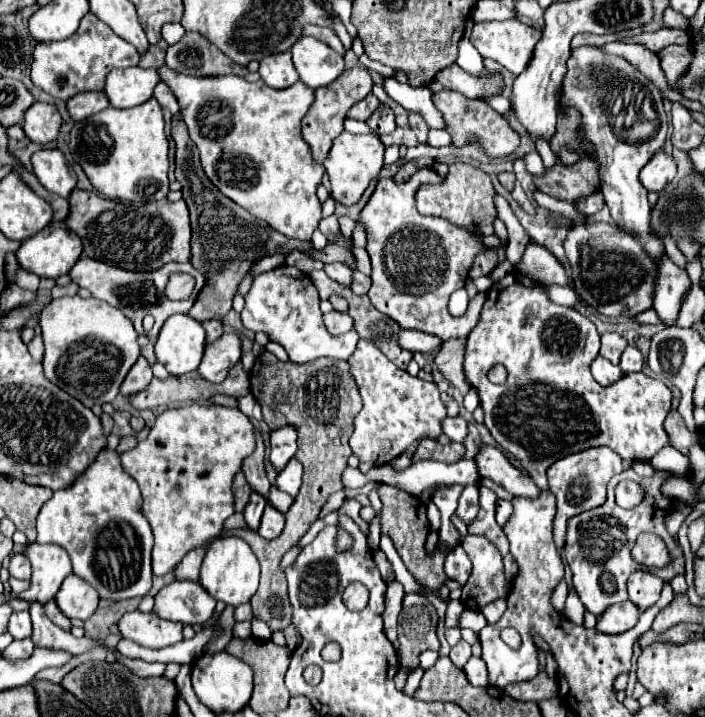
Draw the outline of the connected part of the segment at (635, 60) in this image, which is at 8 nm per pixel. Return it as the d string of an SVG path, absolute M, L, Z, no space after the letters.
M607 43L603 45L603 49L607 53L615 53L615 55L621 55L621 57L627 57L627 61L641 69L643 75L647 75L651 81L655 81L655 85L661 89L661 93L671 99L671 103L675 101L683 101L683 97L675 91L671 91L667 87L667 79L665 79L665 73L661 69L661 63L659 63L659 57L657 53L645 49L643 45L635 45L635 43Z

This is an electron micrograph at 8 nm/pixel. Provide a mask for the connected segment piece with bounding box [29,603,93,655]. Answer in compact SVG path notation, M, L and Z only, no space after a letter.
M31 603L31 619L33 619L33 643L35 647L43 647L43 649L61 649L73 655L85 653L93 647L93 641L81 637L73 637L71 633L59 629L57 625L53 625L45 613L43 613L43 605L41 603Z

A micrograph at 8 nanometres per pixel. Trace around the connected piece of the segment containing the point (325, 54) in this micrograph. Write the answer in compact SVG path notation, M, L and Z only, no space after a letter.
M301 37L291 47L291 55L299 79L313 89L333 83L345 69L343 55L315 37Z

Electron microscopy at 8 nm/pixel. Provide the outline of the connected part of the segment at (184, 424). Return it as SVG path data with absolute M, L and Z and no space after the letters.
M191 403L175 409L165 409L157 415L155 425L145 441L121 453L123 469L139 483L143 495L143 515L147 517L153 535L153 575L173 571L177 563L195 547L215 539L223 531L223 521L235 513L231 485L233 477L241 471L243 459L255 451L255 425L237 407Z

